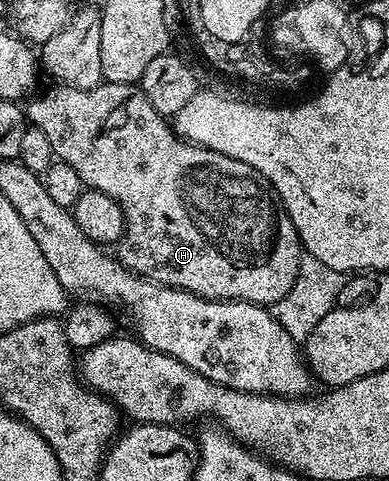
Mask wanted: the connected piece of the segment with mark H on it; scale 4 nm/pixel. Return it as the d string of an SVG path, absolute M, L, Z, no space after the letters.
M103 81L93 90L79 90L73 86L52 84L49 90L42 90L27 99L29 102L28 106L26 105L26 117L31 125L42 128L42 132L46 132L57 159L70 164L70 168L74 168L74 172L78 172L78 176L82 176L87 189L106 192L106 196L113 198L122 208L124 235L120 237L118 243L118 249L120 249L118 257L124 267L134 274L149 278L154 283L173 286L175 290L185 290L200 298L215 298L229 302L252 302L256 306L265 308L271 308L276 301L282 300L294 288L302 255L300 237L272 185L257 170L250 168L250 164L242 164L242 160L234 160L222 152L214 152L207 146L196 146L193 142L187 142L185 138L181 138L170 125L169 119L165 115L159 114L150 104L150 100L146 100L139 85L131 82Z

